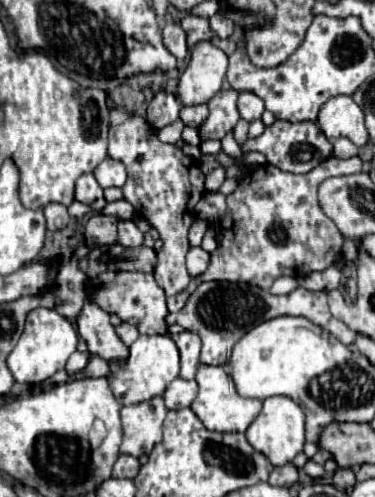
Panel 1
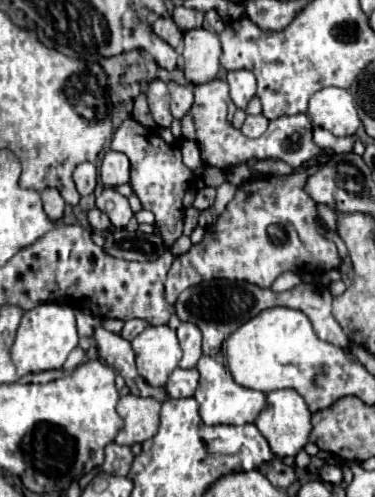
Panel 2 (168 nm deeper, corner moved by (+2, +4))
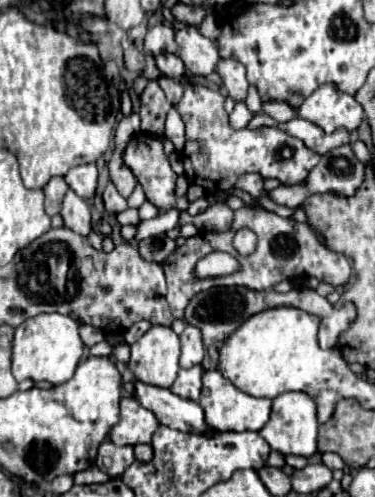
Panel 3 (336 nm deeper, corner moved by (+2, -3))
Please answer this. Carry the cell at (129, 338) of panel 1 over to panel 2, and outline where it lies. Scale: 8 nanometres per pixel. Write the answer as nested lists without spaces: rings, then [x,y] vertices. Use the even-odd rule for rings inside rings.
[[[129,319],[129,321],[125,321],[125,325],[121,329],[121,337],[127,339],[127,341],[133,341],[147,325],[149,323],[145,319]]]

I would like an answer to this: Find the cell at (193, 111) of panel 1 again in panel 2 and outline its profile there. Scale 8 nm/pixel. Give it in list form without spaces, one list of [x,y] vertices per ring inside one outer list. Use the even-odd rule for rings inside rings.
[[[167,83],[169,95],[171,95],[171,113],[173,117],[181,119],[193,105],[193,85],[179,85],[179,83]]]

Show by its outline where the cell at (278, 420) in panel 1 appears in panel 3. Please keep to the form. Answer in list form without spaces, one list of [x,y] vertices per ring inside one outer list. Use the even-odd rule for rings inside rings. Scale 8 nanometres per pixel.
[[[283,392],[273,400],[273,410],[269,422],[259,430],[259,434],[267,440],[271,450],[289,456],[305,456],[311,458],[317,452],[317,416],[315,402],[305,392]]]

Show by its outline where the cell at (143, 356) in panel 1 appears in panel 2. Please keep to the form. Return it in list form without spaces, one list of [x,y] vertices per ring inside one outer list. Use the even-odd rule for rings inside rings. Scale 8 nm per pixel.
[[[149,325],[133,341],[139,375],[153,387],[163,387],[169,373],[179,365],[181,347],[177,335],[167,325]]]

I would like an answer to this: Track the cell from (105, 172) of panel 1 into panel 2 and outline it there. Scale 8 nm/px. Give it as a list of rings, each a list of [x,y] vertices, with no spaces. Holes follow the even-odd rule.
[[[107,151],[101,163],[101,181],[103,185],[117,187],[129,183],[129,159],[119,151]]]

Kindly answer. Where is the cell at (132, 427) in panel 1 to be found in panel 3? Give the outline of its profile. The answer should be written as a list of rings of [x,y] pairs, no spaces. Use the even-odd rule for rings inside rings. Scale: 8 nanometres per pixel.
[[[135,398],[121,400],[121,422],[113,426],[109,440],[117,446],[149,444],[159,422],[153,412],[143,408]]]

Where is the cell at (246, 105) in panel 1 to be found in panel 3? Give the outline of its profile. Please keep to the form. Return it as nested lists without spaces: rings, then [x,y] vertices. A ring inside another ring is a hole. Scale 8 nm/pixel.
[[[233,58],[229,60],[219,60],[217,64],[217,74],[223,80],[223,88],[227,90],[229,98],[235,102],[243,102],[247,98],[247,76],[245,76],[245,66]]]

